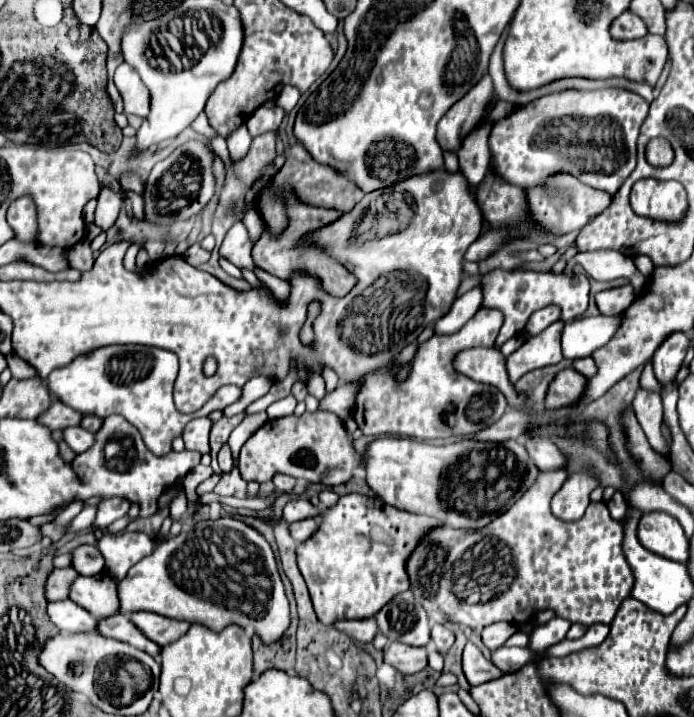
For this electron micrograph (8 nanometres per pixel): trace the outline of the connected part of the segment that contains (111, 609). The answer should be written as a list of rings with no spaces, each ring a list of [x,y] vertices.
[[[108,573],[92,577],[78,575],[78,579],[70,585],[70,599],[98,619],[118,613],[116,581]]]

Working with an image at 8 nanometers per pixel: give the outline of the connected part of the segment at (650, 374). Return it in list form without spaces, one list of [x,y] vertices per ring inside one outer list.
[[[652,361],[644,365],[642,377],[640,377],[640,385],[646,387],[648,391],[658,391],[658,393],[660,393],[660,389],[658,389],[660,385],[658,385],[658,381],[656,381],[656,377],[654,377],[654,371],[652,371]]]

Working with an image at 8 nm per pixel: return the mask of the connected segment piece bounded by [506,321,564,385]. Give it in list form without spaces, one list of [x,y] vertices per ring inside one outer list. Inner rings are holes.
[[[556,321],[542,333],[530,337],[518,351],[514,351],[506,359],[506,371],[510,377],[510,383],[514,385],[522,375],[528,371],[534,371],[538,367],[546,365],[556,365],[560,363],[562,351],[560,351],[560,333],[562,333],[564,323]]]

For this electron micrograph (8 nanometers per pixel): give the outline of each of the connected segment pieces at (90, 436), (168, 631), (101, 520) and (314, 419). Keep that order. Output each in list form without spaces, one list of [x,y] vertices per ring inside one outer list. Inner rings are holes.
[[[68,427],[64,429],[64,441],[76,451],[82,453],[86,447],[94,445],[94,433],[82,429],[82,427]]]
[[[132,615],[130,621],[134,621],[134,625],[142,629],[142,633],[146,633],[146,637],[160,647],[174,643],[190,629],[188,621],[174,621],[162,615]]]
[[[118,497],[102,501],[98,505],[98,515],[96,515],[94,527],[108,527],[118,517],[124,517],[128,513],[128,509],[130,509],[130,501],[122,501]]]
[[[326,411],[304,413],[300,417],[288,415],[266,421],[240,449],[240,473],[246,481],[270,481],[274,473],[288,473],[310,483],[324,483],[328,487],[342,485],[352,477],[352,469],[362,465],[360,455],[352,449],[344,423]]]

